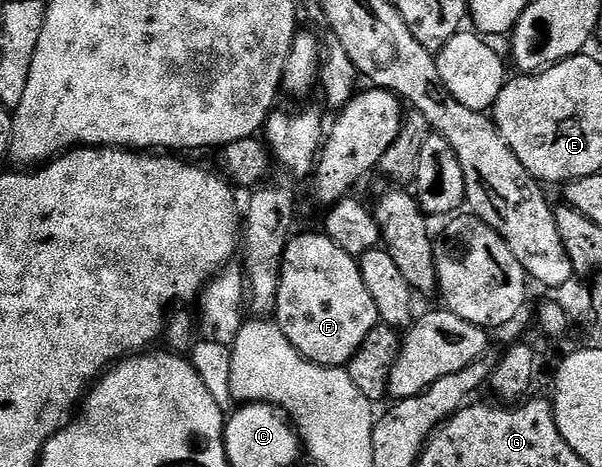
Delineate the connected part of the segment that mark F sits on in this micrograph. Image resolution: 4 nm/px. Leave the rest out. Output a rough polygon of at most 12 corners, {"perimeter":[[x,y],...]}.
{"perimeter":[[292,235],[273,319],[342,368],[381,321],[358,259]]}

